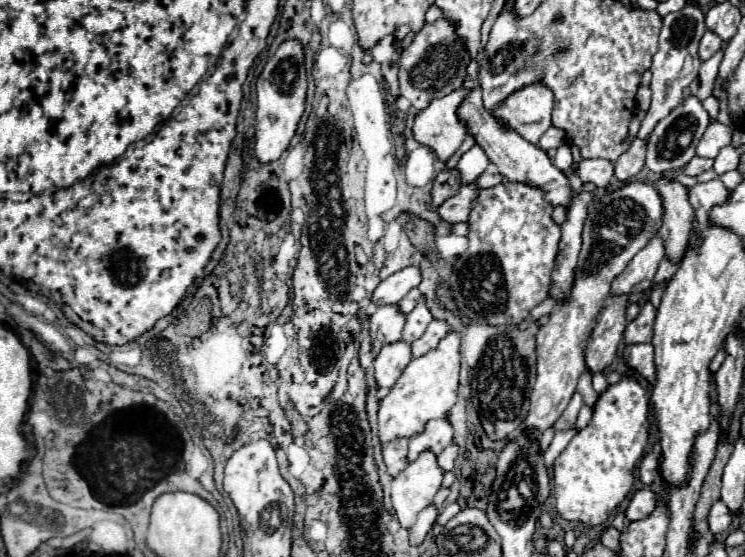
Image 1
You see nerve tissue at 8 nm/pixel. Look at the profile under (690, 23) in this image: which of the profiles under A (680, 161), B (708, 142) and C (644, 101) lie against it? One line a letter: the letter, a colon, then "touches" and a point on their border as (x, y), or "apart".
A: touches (668, 113)
B: apart
C: touches (651, 98)

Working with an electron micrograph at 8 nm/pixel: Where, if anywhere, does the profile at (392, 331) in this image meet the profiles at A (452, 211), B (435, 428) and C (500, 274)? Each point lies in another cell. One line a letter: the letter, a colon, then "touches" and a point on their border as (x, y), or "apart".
A: apart
B: apart
C: apart

